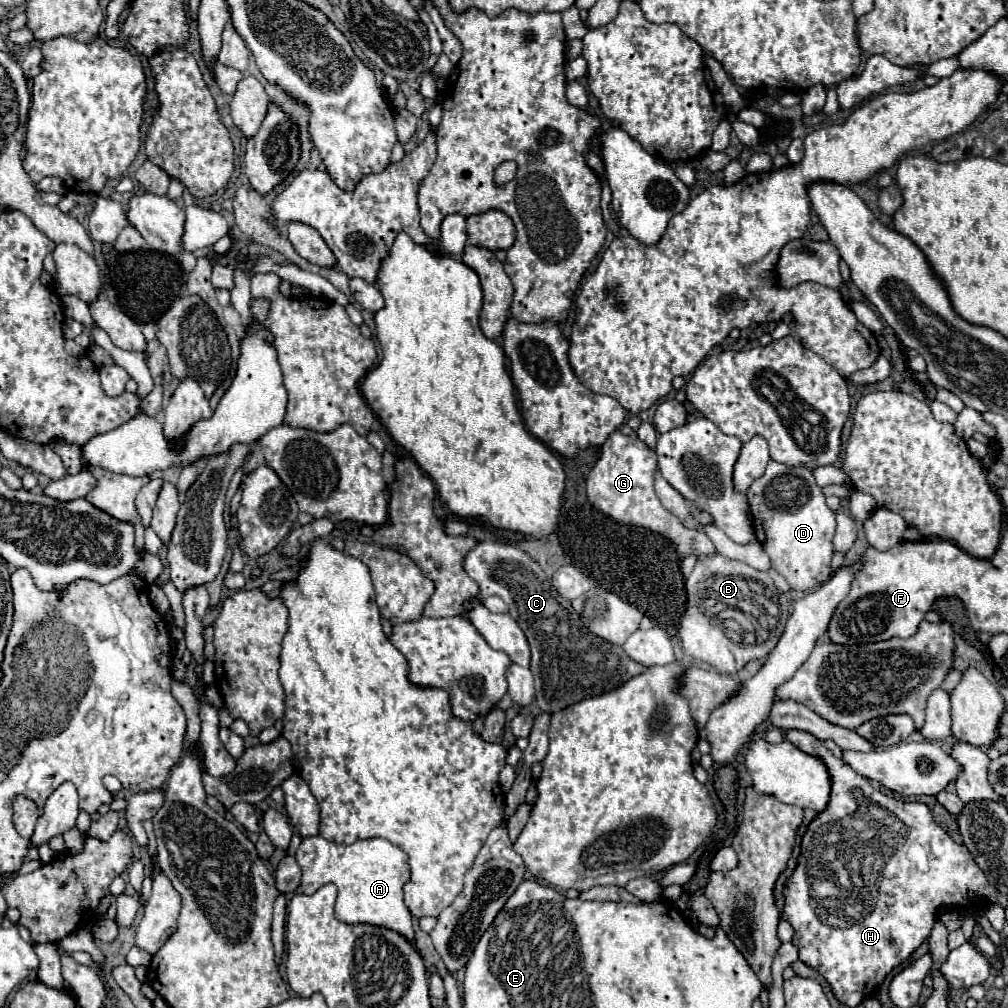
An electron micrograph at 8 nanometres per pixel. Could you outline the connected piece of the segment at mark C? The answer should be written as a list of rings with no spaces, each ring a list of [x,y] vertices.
[[[482,541],[464,559],[466,573],[480,585],[480,595],[500,597],[516,619],[532,649],[530,671],[534,673],[536,703],[546,713],[556,713],[586,697],[618,689],[646,667],[632,661],[620,645],[612,645],[594,635],[548,581],[542,567],[512,543]]]

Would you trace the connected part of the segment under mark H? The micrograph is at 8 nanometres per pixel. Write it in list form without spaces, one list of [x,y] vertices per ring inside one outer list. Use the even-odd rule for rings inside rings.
[[[790,729],[784,737],[800,751],[818,757],[826,765],[832,791],[826,809],[812,819],[802,835],[798,865],[782,891],[782,919],[794,927],[792,943],[800,953],[800,961],[816,969],[828,981],[840,1003],[848,1007],[862,1003],[894,967],[906,961],[916,947],[928,939],[932,925],[944,907],[968,907],[978,901],[984,901],[984,905],[1000,903],[1006,907],[1006,897],[988,883],[968,849],[954,843],[950,835],[934,823],[932,813],[924,803],[910,803],[884,795],[866,777],[834,757],[820,739],[806,731]],[[880,809],[886,813],[882,815]]]

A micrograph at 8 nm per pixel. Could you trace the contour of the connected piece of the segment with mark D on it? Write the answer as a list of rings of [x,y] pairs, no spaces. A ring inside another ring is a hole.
[[[770,461],[764,475],[752,483],[748,503],[756,537],[768,553],[772,569],[788,581],[790,589],[810,591],[830,579],[836,513],[824,503],[824,493],[816,485],[810,469]]]

